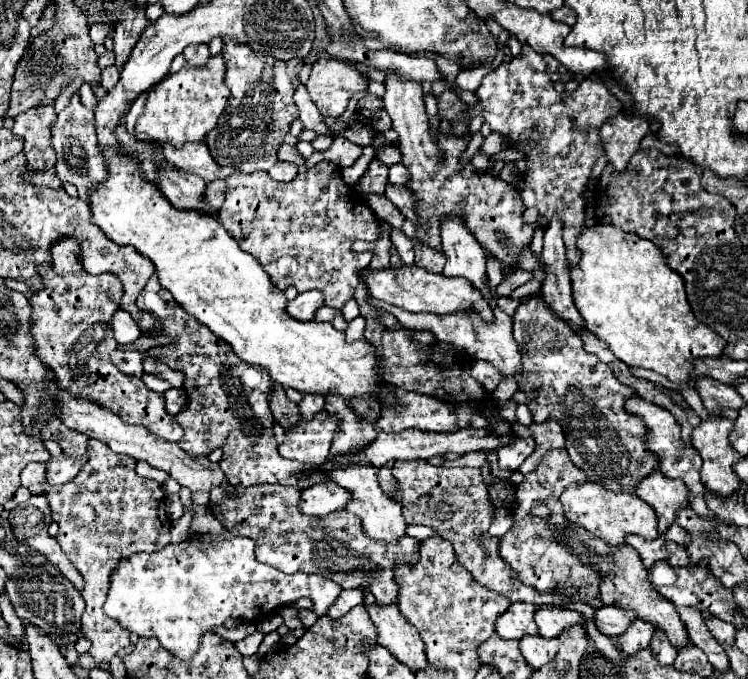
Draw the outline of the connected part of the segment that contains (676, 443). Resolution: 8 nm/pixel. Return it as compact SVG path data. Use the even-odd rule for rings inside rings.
M633 395L633 397L629 397L629 399L625 401L625 411L643 419L643 423L645 423L645 427L647 427L647 449L659 459L659 471L661 471L665 477L677 477L677 479L681 479L681 481L685 483L687 491L689 491L689 505L691 505L691 509L693 509L699 517L713 519L715 515L707 509L707 503L705 503L705 499L703 499L703 489L705 489L705 487L703 487L701 477L699 477L699 471L701 471L701 457L699 457L699 453L697 453L697 449L695 449L693 445L683 443L681 433L679 433L679 425L677 425L677 421L675 421L675 417L673 417L667 409L663 409L663 407L651 403L651 401L645 401L645 399L641 399L639 395Z

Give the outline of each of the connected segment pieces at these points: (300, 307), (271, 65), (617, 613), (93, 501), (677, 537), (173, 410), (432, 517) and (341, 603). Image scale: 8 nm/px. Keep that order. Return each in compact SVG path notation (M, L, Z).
M315 291L297 295L297 299L289 301L287 311L291 317L295 317L299 321L311 321L315 315Z
M223 39L223 59L227 63L225 83L231 91L231 103L227 103L217 127L205 137L211 157L217 165L227 165L245 173L263 169L277 181L289 181L297 175L295 163L285 163L277 157L283 137L289 133L291 123L297 119L297 107L293 103L293 91L299 85L299 69L303 59L279 61L265 51L253 51L249 45L237 39Z
M617 603L613 605L605 605L603 609L599 609L595 613L595 625L597 629L607 635L607 637L615 637L621 635L621 631L625 631L625 627L629 627L629 623L635 619L633 611L625 611L621 609Z
M91 439L87 449L91 459L69 483L49 485L45 479L45 463L29 463L21 473L21 485L33 495L47 495L51 519L59 525L59 545L85 579L85 589L81 595L87 607L81 627L85 637L91 641L89 655L103 663L111 661L119 649L129 647L129 631L121 627L117 619L103 613L111 573L121 559L127 559L133 553L161 551L171 539L171 521L165 513L165 493L161 485L157 481L139 477L133 457L113 453L97 439Z
M674 523L666 532L661 533L666 539L670 539L680 545L687 545L691 542L691 536L677 523Z
M169 389L165 393L165 401L167 401L167 413L169 415L177 415L187 405L187 393L183 389Z
M427 461L417 463L395 463L393 477L399 485L397 493L391 495L397 503L403 505L403 517L407 523L427 525L439 537L447 539L455 547L455 555L461 565L475 577L475 581L491 591L503 593L507 599L525 601L533 605L557 605L563 607L569 601L569 595L557 589L555 593L543 595L533 591L533 587L521 583L511 571L509 565L499 557L499 537L489 537L489 525L495 517L495 507L489 501L487 485L483 483L481 469L459 469L459 467L433 467Z
M343 589L337 597L337 601L329 607L329 617L339 619L349 609L353 609L355 605L361 605L361 603L363 603L363 591L361 589Z

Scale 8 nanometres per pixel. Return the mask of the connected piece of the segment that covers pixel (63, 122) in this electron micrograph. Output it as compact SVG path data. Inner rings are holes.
M79 91L73 93L69 105L59 113L57 121L51 125L51 141L53 141L53 149L57 153L55 171L57 171L59 179L67 181L67 183L73 183L77 187L77 191L79 191L79 197L85 199L85 201L89 201L89 195L93 193L93 187L99 181L103 181L105 157L103 157L101 149L97 147L93 113L81 103ZM89 175L93 175L91 181L89 181Z

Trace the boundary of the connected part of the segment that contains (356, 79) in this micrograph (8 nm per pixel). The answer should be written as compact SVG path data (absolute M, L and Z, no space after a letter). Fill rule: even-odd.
M317 59L305 87L321 115L339 117L345 113L349 99L365 91L365 77L341 59Z

